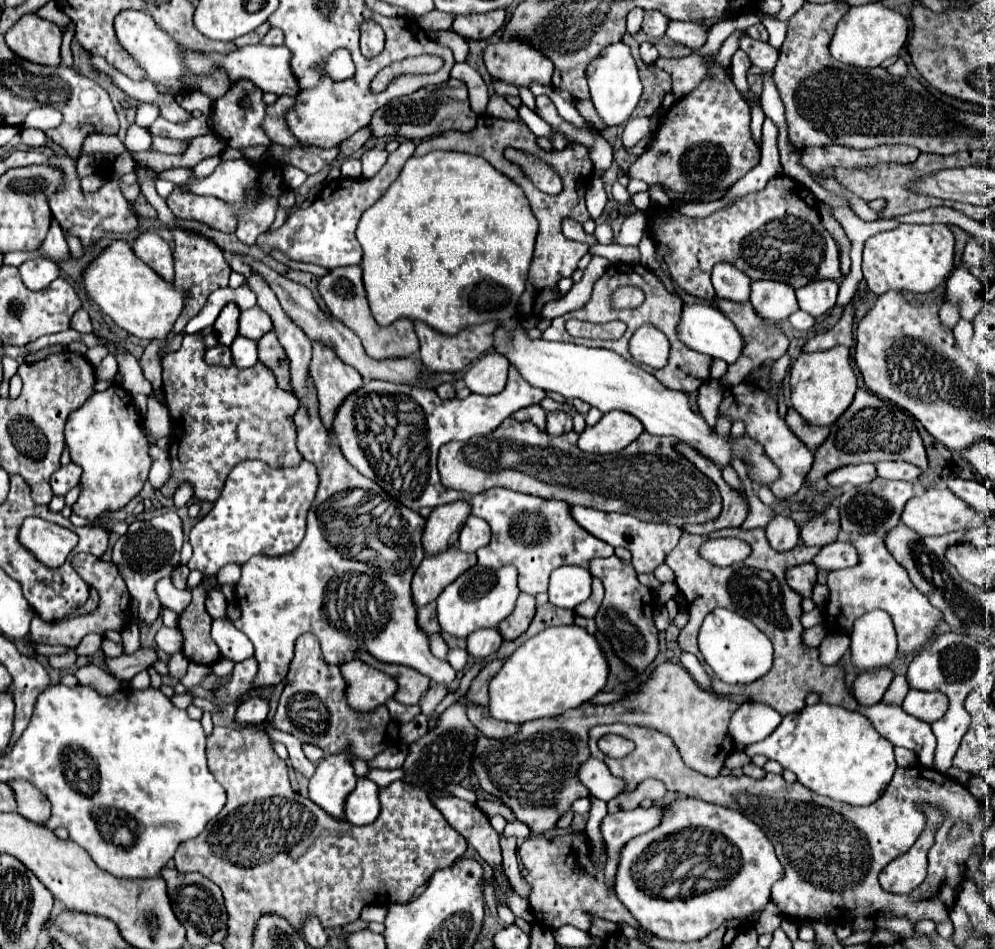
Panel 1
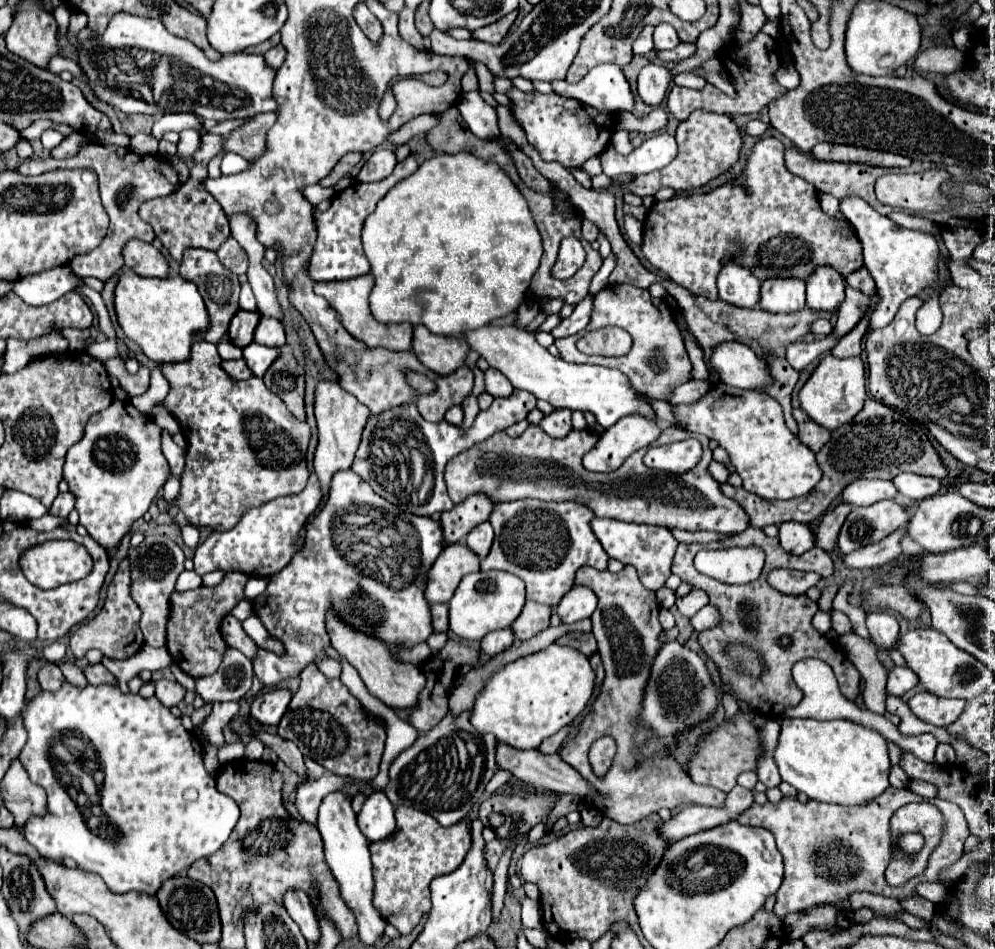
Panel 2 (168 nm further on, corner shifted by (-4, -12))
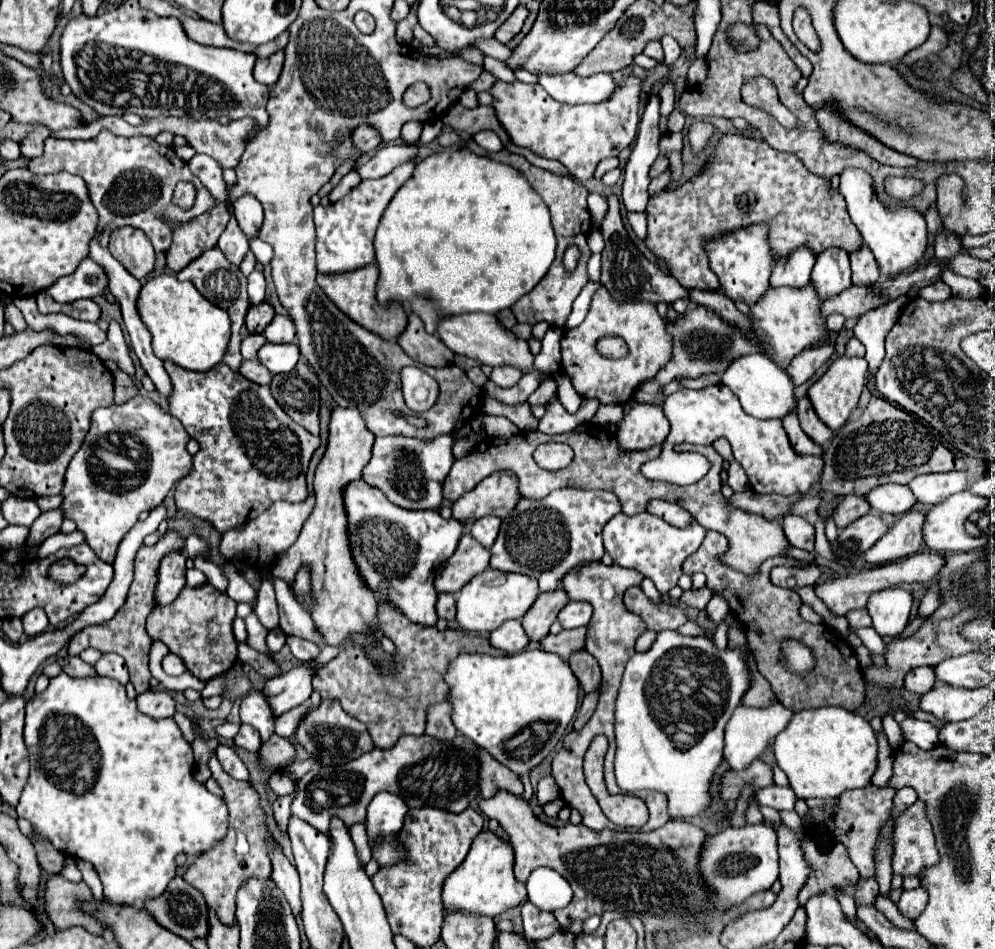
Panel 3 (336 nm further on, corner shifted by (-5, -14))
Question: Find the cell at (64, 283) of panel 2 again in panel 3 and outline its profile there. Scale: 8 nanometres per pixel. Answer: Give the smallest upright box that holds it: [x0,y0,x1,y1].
[45,258,107,302]

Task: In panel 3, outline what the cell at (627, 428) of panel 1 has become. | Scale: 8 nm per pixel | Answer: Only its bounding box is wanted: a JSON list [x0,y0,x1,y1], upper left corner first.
[617,404,669,450]

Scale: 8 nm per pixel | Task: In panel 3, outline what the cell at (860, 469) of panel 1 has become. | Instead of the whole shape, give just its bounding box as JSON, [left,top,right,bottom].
[867,484,917,514]

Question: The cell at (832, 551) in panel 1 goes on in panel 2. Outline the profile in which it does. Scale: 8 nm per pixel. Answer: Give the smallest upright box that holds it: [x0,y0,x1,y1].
[842,530,902,570]

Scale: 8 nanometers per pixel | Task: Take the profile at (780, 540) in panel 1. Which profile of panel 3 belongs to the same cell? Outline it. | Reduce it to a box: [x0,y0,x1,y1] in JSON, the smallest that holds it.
[783,514,815,552]

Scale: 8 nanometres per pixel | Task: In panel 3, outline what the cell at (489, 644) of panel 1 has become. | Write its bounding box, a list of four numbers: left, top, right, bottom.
[491,620,529,654]

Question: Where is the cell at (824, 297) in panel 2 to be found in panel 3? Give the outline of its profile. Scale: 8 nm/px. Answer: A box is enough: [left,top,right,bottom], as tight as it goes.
[811,248,851,298]

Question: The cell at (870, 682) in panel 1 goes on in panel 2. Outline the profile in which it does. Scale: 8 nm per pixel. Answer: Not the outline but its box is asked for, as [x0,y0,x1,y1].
[886,668,918,696]

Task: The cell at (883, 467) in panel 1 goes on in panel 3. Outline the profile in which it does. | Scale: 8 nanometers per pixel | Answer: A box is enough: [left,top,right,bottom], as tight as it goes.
[909,470,971,504]

